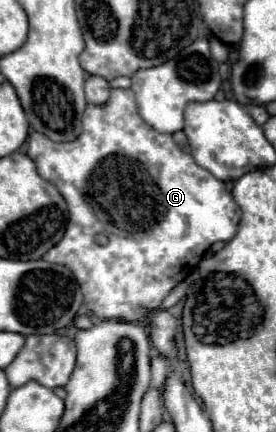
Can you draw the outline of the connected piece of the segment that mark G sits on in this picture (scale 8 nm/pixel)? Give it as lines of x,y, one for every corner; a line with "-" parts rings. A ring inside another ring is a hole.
111,89
111,97
109,101
99,107
99,105
87,105
85,109
85,115
83,115
83,131
77,139
69,141
69,143
53,143
51,139
45,139
45,135
41,133
31,133
27,141
27,155
35,161
37,165
37,173
53,183
61,195
65,197
65,203
69,207
69,213
71,213
71,219
69,219
69,225
67,225
67,231
63,235
63,239
43,255
45,261
49,263
57,263
57,265
63,265
63,267
69,267
81,287
81,293
83,293
83,287
85,287
85,307
97,317
97,319
123,319
123,321
143,321
147,319
147,313
161,307
161,301
169,295
169,291
181,283
197,265
199,261
203,259
205,251
217,243
217,241
229,241
233,239
233,235
237,233
237,225
239,225
239,219
241,219
241,211
237,207
237,203
233,201
231,193
225,189
225,183
215,179
209,171
205,171
203,167
199,167
195,163
195,159
181,151
173,137
171,135
165,135
165,133
159,133
155,131
151,125
147,125
139,113
137,113
137,105
135,105
135,95
131,89

